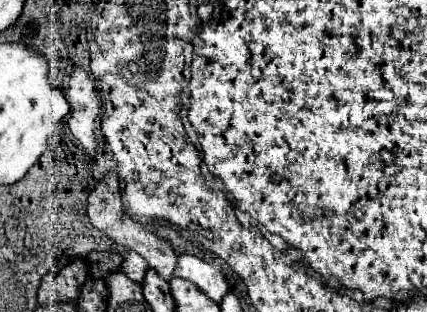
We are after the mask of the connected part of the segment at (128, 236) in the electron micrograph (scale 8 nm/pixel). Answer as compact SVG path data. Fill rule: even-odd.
M114 172L106 174L106 176L92 188L92 192L90 192L90 196L88 196L86 212L88 212L88 218L90 218L90 222L92 222L94 228L102 230L102 232L104 232L108 238L112 238L116 244L138 252L138 254L148 262L148 266L154 268L164 280L170 280L170 278L172 278L172 270L174 270L174 264L176 264L174 248L170 246L170 242L160 240L156 234L152 234L150 230L146 230L140 222L130 220L130 218L122 212L120 186L118 186L118 176L116 176Z

